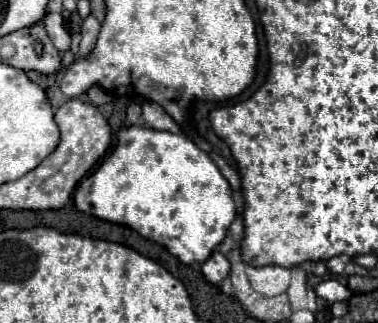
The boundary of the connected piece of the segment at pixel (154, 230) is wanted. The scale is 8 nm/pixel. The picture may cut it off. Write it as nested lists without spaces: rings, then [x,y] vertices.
[[[131,126],[119,132],[119,140],[109,158],[97,170],[85,176],[75,192],[73,202],[77,210],[97,216],[113,224],[125,224],[139,232],[143,238],[165,246],[183,264],[203,264],[227,236],[227,228],[237,216],[235,200],[229,182],[219,172],[217,164],[185,134],[171,134],[147,126]]]

